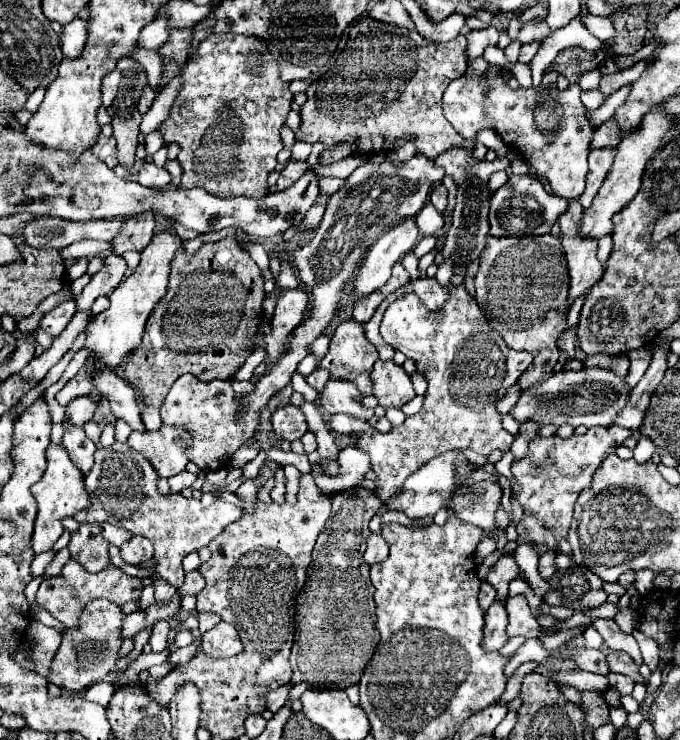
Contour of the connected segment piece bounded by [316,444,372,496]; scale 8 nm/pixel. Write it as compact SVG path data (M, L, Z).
M350 444L348 448L340 450L340 474L336 478L316 474L316 486L322 490L322 494L330 496L334 494L334 490L356 488L370 470L370 456L366 454L366 450Z

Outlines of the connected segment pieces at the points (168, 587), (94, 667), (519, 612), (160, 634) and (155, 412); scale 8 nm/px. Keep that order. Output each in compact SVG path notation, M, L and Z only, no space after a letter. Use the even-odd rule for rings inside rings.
M152 576L150 580L152 580L152 586L156 590L156 602L162 602L164 604L166 600L170 600L176 594L176 588L172 584L168 584L166 580L162 580L158 576Z
M104 598L90 600L80 614L78 626L76 628L64 628L60 632L62 644L60 644L54 660L52 660L52 668L50 668L52 674L48 676L48 682L54 682L56 686L60 686L68 692L82 694L88 686L108 678L114 672L114 666L122 658L120 656L120 648L124 642L122 620L124 620L122 606L108 602Z
M514 596L506 600L506 610L508 610L508 634L510 636L524 636L524 638L538 638L547 634L544 628L536 622L532 616L532 610L526 602L524 596Z
M166 620L156 622L156 626L154 626L154 630L152 630L152 636L150 636L150 646L152 646L152 650L160 652L160 650L164 650L164 648L168 646L168 632L170 632L170 626L168 626Z
M142 406L142 422L148 430L158 430L162 426L162 420L160 420L160 410L154 408L154 406Z

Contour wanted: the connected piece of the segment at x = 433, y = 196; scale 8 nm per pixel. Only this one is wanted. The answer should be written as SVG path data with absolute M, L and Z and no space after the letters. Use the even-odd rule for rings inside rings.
M436 184L436 186L432 188L432 192L430 192L430 202L434 204L434 208L436 208L438 212L444 212L444 210L446 210L446 188L444 188L444 184Z

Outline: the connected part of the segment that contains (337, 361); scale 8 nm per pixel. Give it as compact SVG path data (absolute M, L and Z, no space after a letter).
M354 318L342 322L330 340L330 350L318 364L336 378L346 378L358 384L364 396L372 394L372 366L378 360L376 348L364 336L364 324Z

